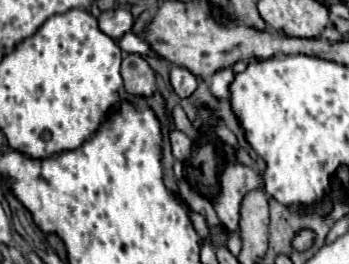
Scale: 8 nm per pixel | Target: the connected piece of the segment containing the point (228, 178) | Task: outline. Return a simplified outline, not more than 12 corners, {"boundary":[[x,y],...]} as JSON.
{"boundary":[[226,165],[214,207],[226,231],[238,229],[240,203],[264,189],[252,167]]}

